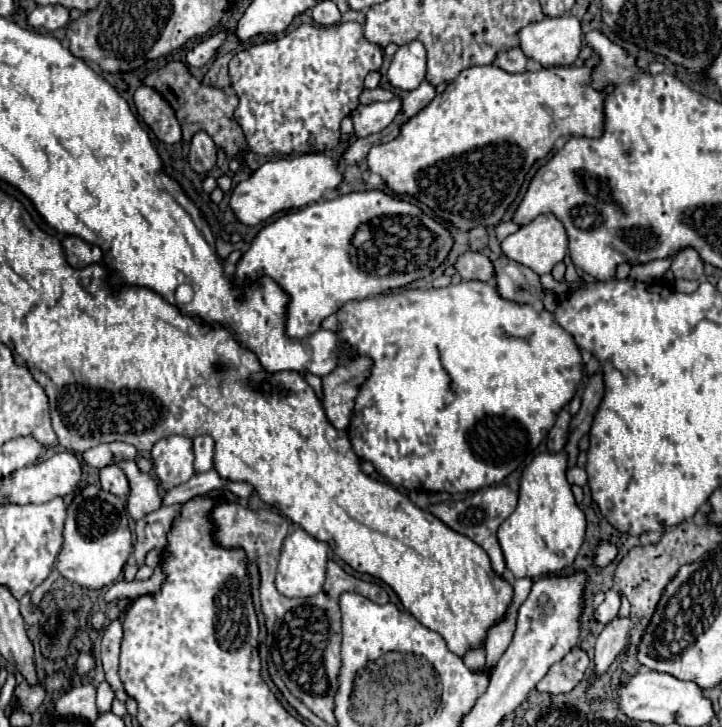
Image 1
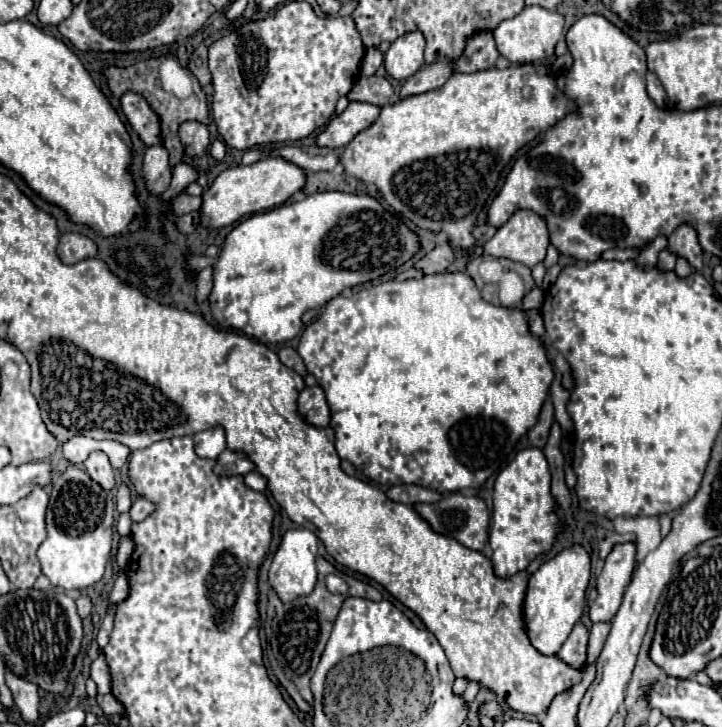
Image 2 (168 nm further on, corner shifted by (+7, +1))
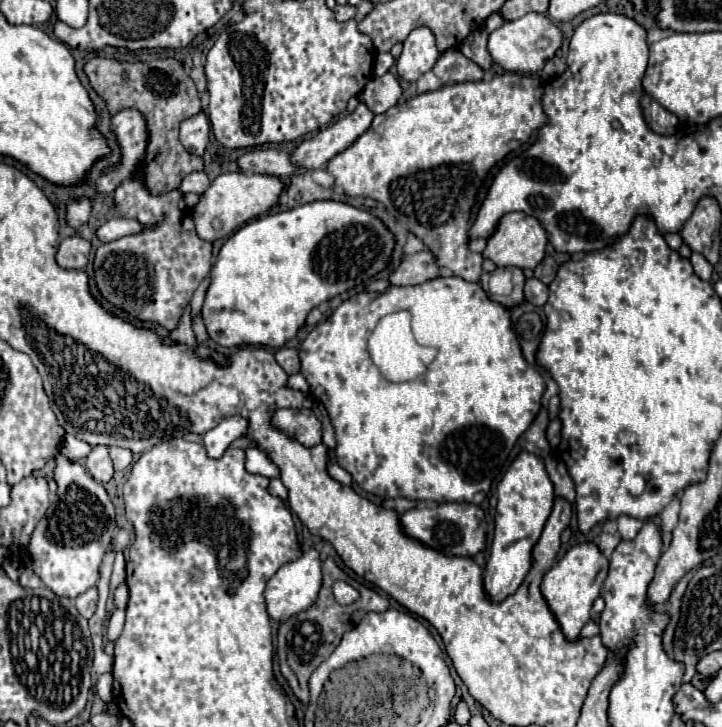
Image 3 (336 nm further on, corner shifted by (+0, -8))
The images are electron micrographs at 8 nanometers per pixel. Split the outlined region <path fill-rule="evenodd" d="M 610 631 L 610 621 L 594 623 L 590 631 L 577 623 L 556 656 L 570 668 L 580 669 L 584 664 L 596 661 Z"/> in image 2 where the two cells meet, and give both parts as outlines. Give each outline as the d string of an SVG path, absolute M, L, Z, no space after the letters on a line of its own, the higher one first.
M611 622L594 623L589 631L589 641L587 648L586 663L592 663L598 658L603 645L605 645L607 635L611 631Z
M577 623L573 631L557 652L557 658L570 668L580 669L586 664L589 631L583 624Z

